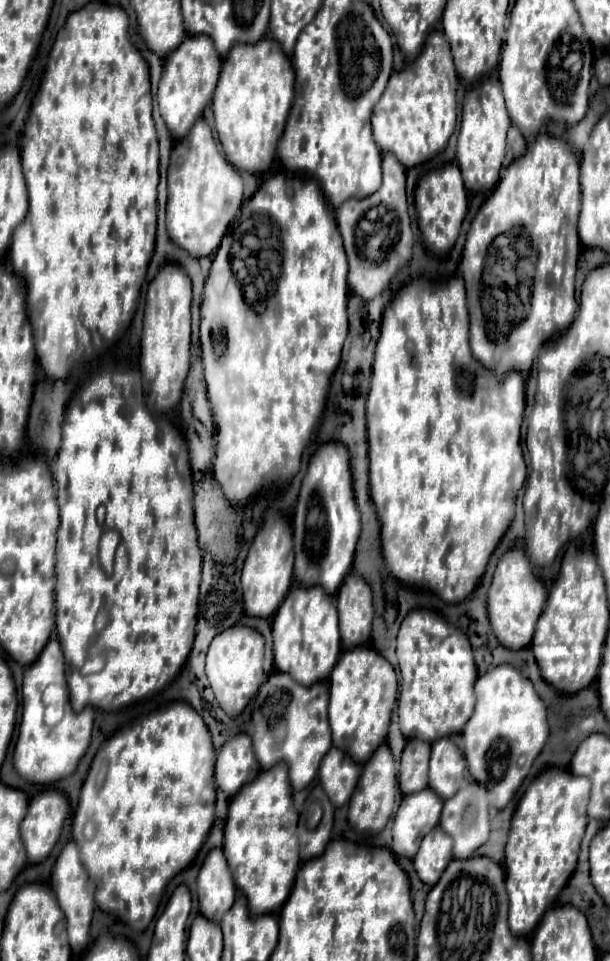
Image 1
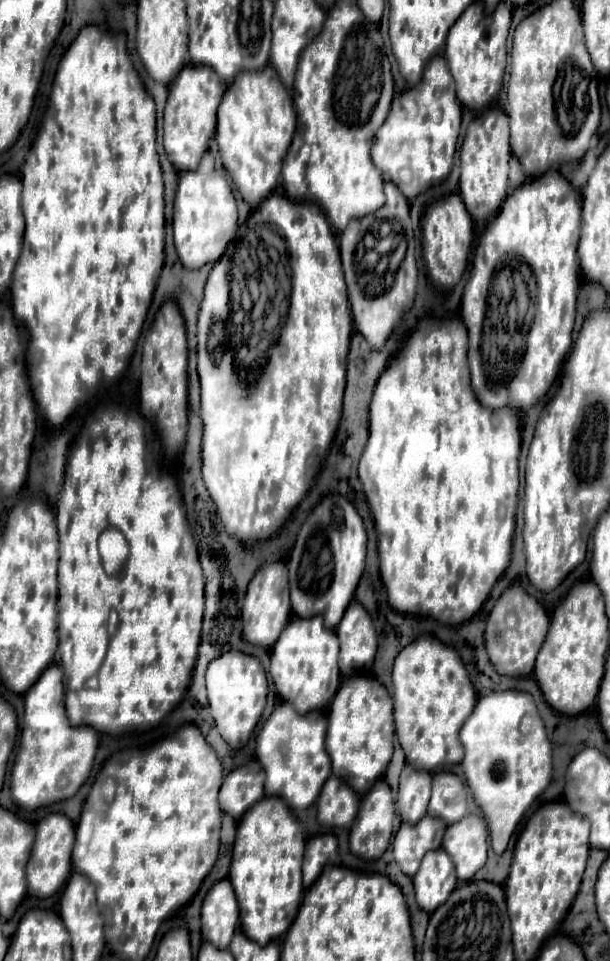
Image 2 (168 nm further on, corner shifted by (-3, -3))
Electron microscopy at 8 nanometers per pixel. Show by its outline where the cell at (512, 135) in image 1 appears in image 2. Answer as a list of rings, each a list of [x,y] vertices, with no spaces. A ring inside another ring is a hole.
[[[513,157],[509,165],[511,165],[511,171],[509,171],[509,189],[515,189],[515,187],[523,185],[523,183],[525,183],[529,177],[523,173],[521,163],[517,161],[517,157]]]

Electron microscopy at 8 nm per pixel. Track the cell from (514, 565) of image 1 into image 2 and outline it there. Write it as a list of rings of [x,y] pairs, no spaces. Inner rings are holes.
[[[511,585],[505,589],[493,607],[485,629],[485,649],[495,671],[505,677],[529,677],[547,629],[549,617],[535,597],[527,595],[521,585]]]

